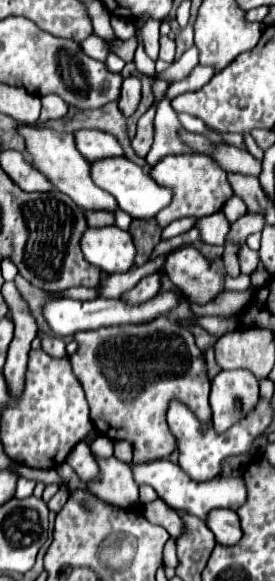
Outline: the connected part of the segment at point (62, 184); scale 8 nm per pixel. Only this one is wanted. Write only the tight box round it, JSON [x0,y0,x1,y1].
[21,128,119,214]

